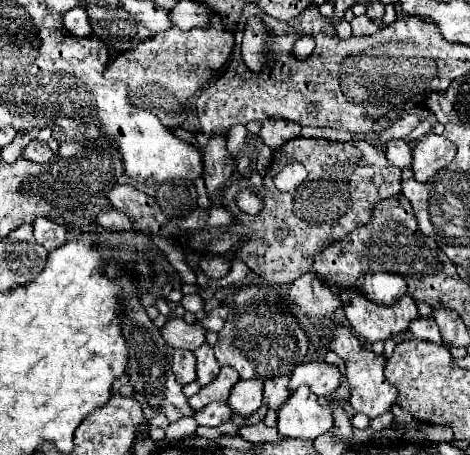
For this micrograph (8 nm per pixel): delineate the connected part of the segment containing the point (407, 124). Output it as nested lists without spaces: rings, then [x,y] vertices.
[[[406,114],[402,120],[392,124],[388,130],[382,132],[382,142],[386,144],[390,138],[406,138],[416,126],[418,126],[418,116],[416,114]]]

